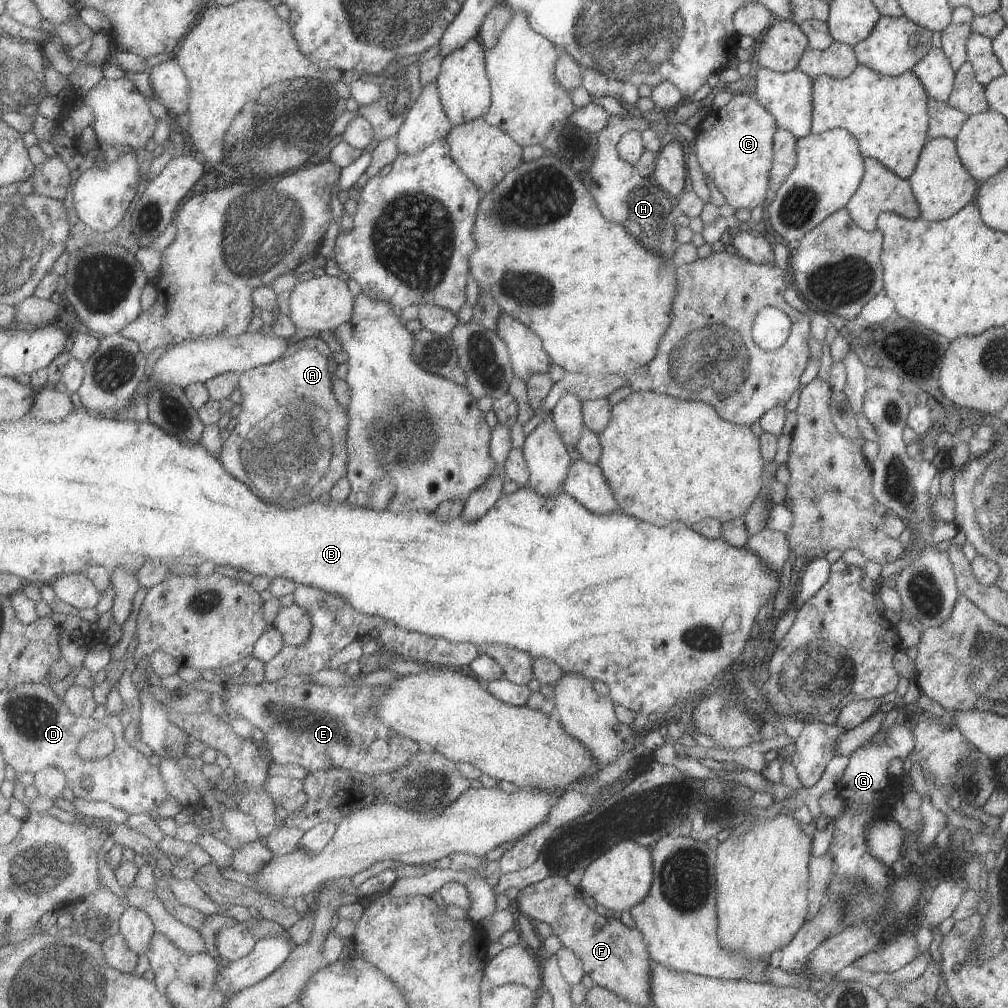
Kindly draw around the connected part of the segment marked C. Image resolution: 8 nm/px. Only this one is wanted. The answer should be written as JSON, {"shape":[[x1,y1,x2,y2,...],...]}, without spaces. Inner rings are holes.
{"shape":[[734,94,733,98,719,110,711,109,703,119,695,125,695,150,697,162,705,176,713,180,713,184,726,203,731,208,747,208,762,206,765,200,765,191,768,190,769,168,771,168,772,137,776,130,776,124,771,114,759,104,753,97,747,94]]}

